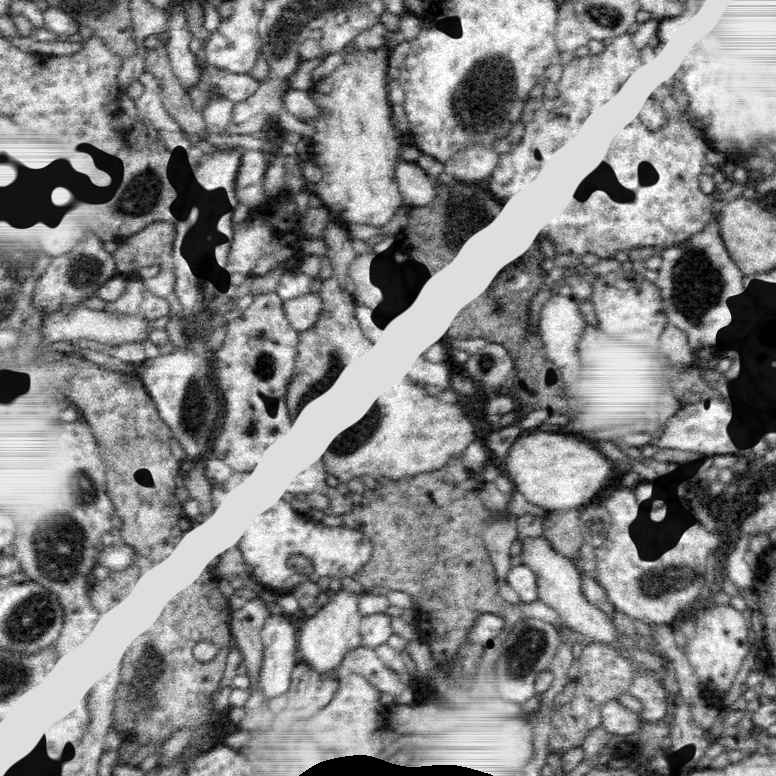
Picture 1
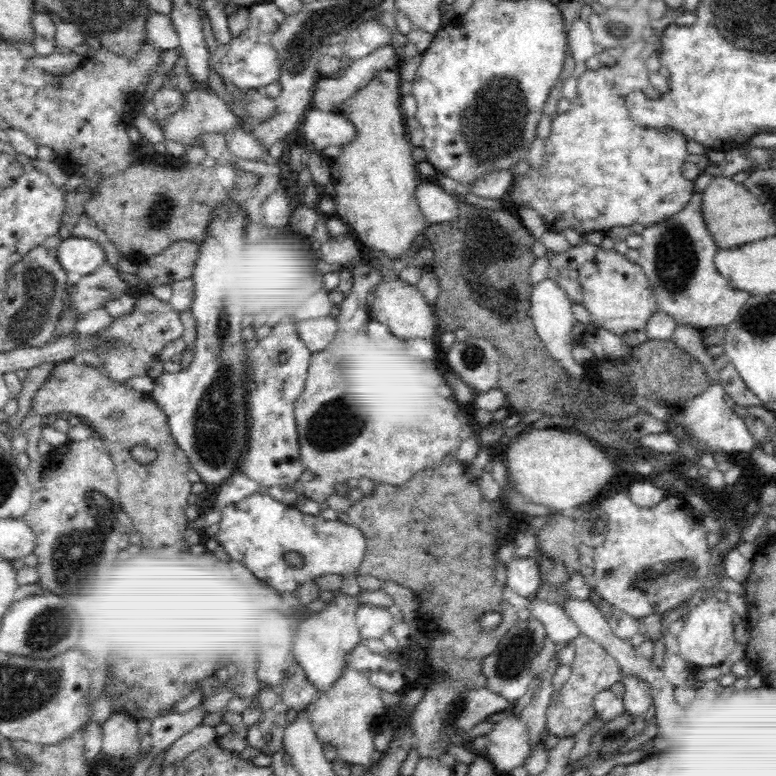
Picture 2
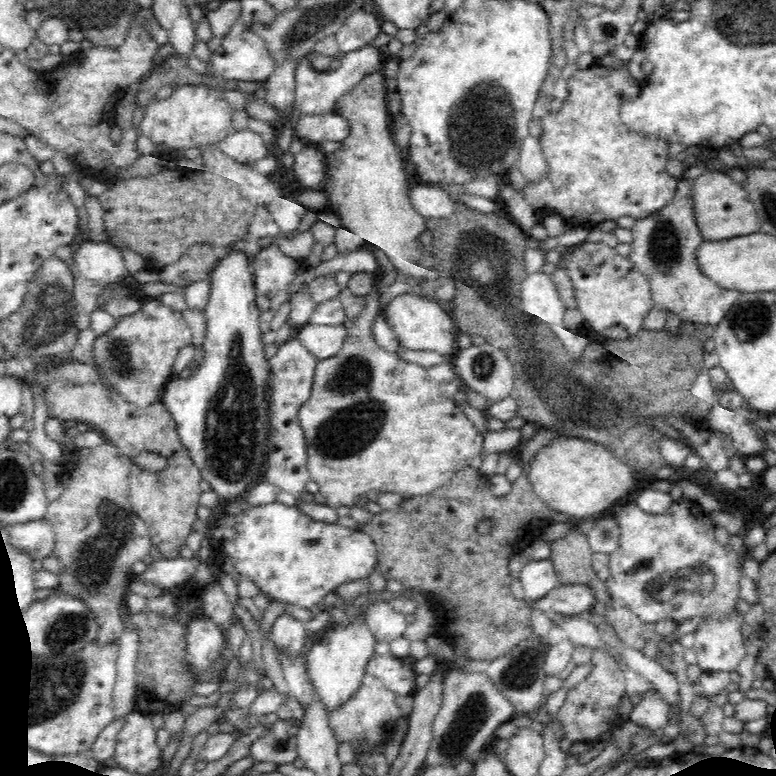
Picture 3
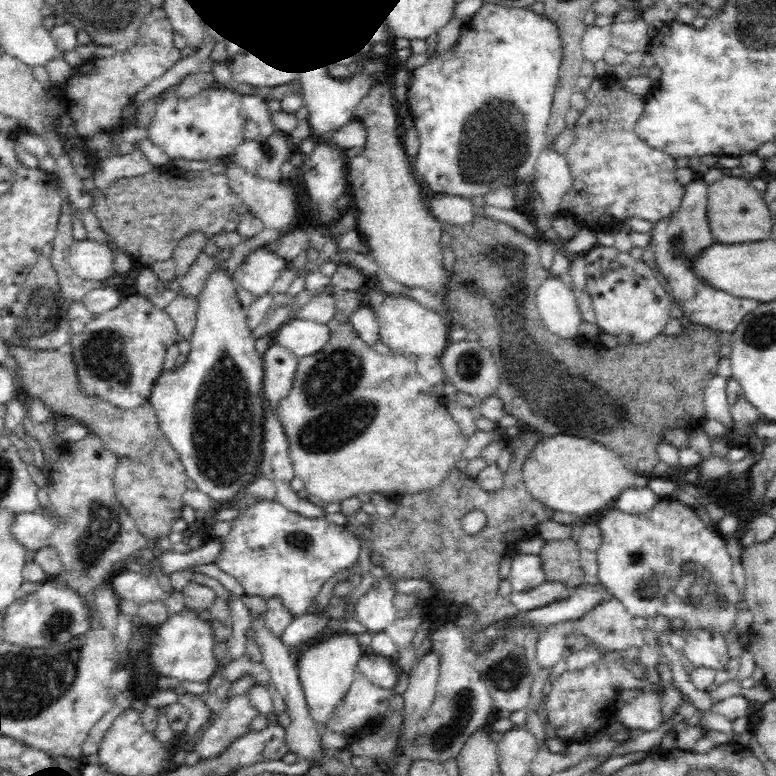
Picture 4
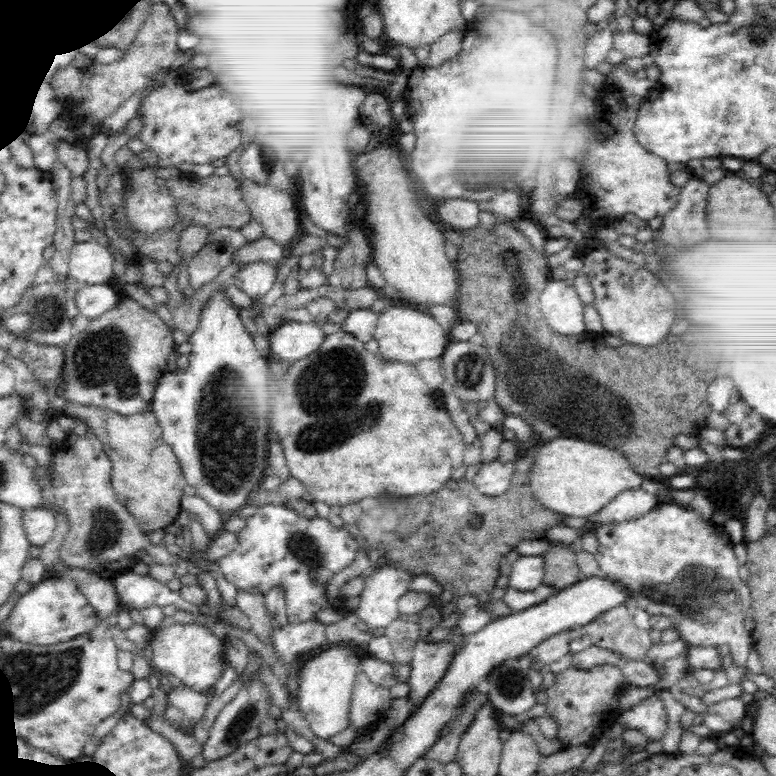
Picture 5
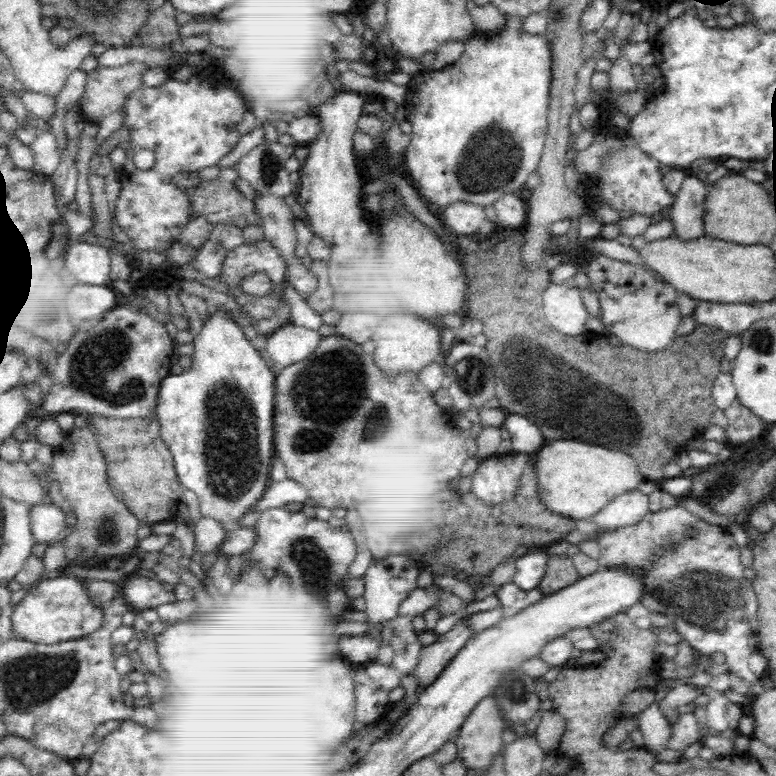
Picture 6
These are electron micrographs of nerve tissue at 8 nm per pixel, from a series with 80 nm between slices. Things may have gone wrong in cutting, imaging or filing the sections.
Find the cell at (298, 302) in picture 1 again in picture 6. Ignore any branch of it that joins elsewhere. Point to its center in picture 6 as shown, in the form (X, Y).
(290, 344)

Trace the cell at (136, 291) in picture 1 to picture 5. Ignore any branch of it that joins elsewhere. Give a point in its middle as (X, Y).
(115, 364)

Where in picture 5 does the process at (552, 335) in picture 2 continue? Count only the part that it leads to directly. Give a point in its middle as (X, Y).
(562, 308)

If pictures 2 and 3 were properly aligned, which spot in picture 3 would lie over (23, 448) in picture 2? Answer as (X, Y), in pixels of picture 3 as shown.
(36, 453)

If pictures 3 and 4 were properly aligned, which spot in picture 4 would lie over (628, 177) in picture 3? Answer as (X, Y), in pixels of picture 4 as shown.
(641, 182)

